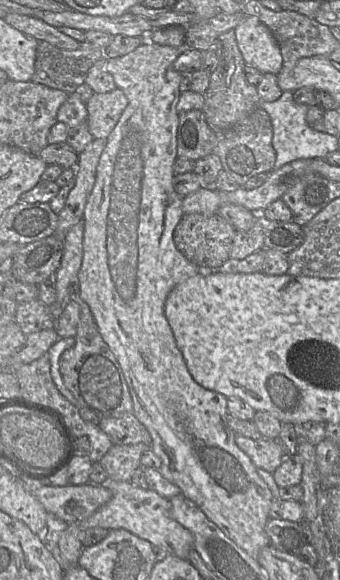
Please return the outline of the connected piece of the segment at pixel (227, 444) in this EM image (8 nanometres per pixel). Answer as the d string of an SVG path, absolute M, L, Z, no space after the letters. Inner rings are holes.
M143 40L140 46L126 55L117 58L104 58L105 70L112 75L116 88L123 91L128 100L128 104L113 131L106 139L105 147L97 165L95 183L84 209L83 257L78 273L79 293L82 300L89 307L102 339L108 345L121 367L131 395L133 414L149 432L151 437L150 448L161 460L160 473L168 481L178 486L181 494L194 502L206 517L231 541L249 556L256 559L259 552L269 545L265 525L269 520L268 514L274 497L265 481L259 476L257 468L251 459L235 444L235 433L230 429L226 421L227 398L220 393L203 388L190 375L183 355L176 345L173 332L164 311L165 302L169 293L178 284L197 275L201 271L177 250L173 241L174 229L184 215L181 208L184 197L179 196L173 187L173 165L177 158L176 132L178 113L176 105L181 94L179 91L179 83L182 77L182 74L173 69L173 63L185 50L191 50L185 43L180 47L172 47Z

